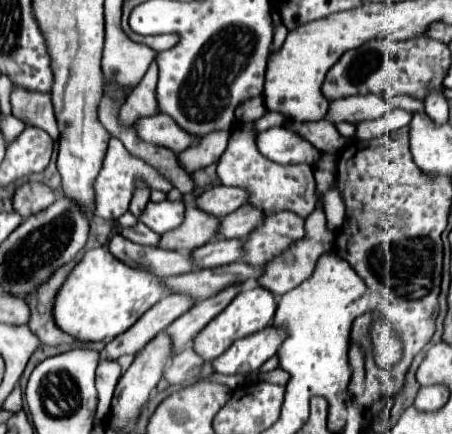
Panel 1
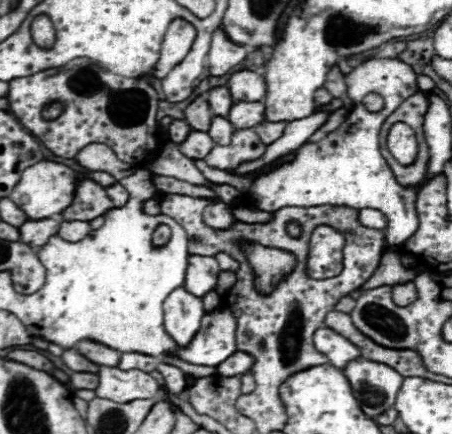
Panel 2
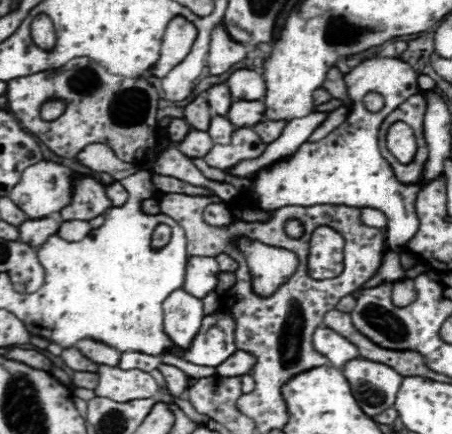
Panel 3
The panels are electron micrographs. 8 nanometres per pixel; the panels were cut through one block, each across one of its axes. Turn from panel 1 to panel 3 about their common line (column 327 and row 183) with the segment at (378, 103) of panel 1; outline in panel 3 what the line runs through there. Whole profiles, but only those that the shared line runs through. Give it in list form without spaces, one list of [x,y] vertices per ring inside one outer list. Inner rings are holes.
[[[114,182],[110,188],[106,188],[106,192],[108,192],[114,206],[122,206],[128,200],[128,192],[124,190],[124,186],[120,182]]]

